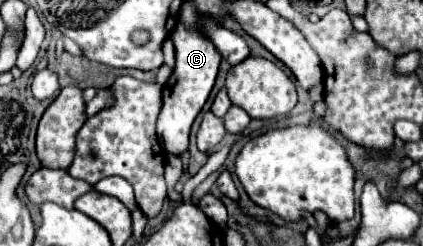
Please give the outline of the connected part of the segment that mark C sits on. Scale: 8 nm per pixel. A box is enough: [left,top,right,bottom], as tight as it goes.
[156,25,222,155]

